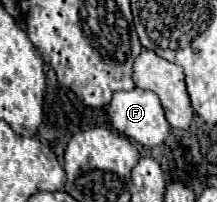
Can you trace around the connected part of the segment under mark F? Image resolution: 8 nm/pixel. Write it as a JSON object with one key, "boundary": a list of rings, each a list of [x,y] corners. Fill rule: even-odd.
{"boundary":[[[134,88],[134,90],[128,90],[128,92],[124,92],[124,90],[116,92],[112,96],[112,102],[108,104],[108,118],[110,118],[112,126],[120,134],[140,142],[142,146],[150,146],[150,148],[152,146],[160,146],[168,138],[168,134],[170,134],[170,124],[164,118],[164,110],[160,106],[160,100],[150,90]]]}

